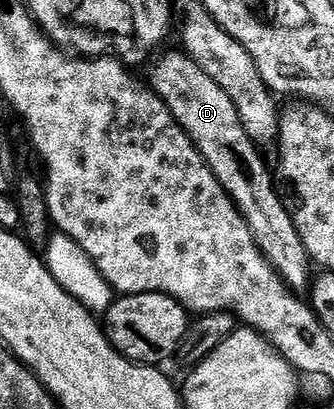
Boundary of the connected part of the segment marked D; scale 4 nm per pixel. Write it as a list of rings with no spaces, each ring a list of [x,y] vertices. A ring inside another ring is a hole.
[[[178,52],[178,54],[165,54],[153,67],[149,70],[149,78],[147,77],[148,85],[154,92],[156,92],[160,98],[163,100],[163,104],[167,104],[167,108],[171,112],[171,116],[175,116],[175,120],[183,128],[183,132],[188,136],[188,138],[193,141],[195,148],[203,156],[205,163],[211,168],[211,172],[215,176],[215,180],[219,180],[219,184],[224,190],[229,194],[229,199],[237,205],[237,211],[245,217],[245,223],[249,225],[249,231],[253,234],[253,239],[255,244],[261,249],[261,255],[264,256],[270,264],[273,266],[273,271],[277,273],[289,285],[289,289],[294,292],[303,292],[310,287],[311,273],[309,274],[309,266],[311,267],[311,259],[307,248],[303,248],[303,240],[299,240],[299,234],[297,229],[293,224],[293,218],[289,208],[285,208],[284,204],[281,203],[281,198],[277,195],[277,190],[273,187],[274,175],[271,173],[269,175],[269,170],[265,167],[265,162],[261,159],[261,154],[259,151],[258,143],[254,142],[253,139],[247,136],[247,132],[243,128],[243,124],[239,120],[239,112],[235,112],[235,104],[231,104],[231,99],[227,96],[227,92],[223,92],[223,88],[219,88],[219,84],[215,84],[215,80],[211,80],[211,76],[207,76],[207,72],[203,72],[203,68],[199,68],[199,64],[195,64],[195,60],[189,57],[188,54],[184,52]]]

